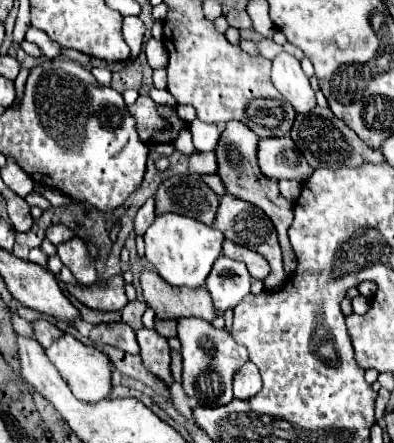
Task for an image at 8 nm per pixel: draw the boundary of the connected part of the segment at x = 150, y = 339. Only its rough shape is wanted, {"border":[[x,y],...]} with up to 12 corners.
{"border":[[135,330],[143,364],[169,382],[167,338]]}

